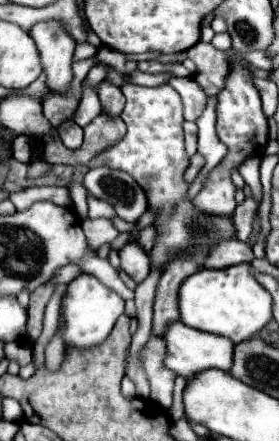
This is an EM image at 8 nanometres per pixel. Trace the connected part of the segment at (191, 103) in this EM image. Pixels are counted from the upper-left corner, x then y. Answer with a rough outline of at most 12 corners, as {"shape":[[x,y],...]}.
{"shape":[[172,76],[168,84],[180,92],[184,120],[196,122],[206,94],[194,78]]}

